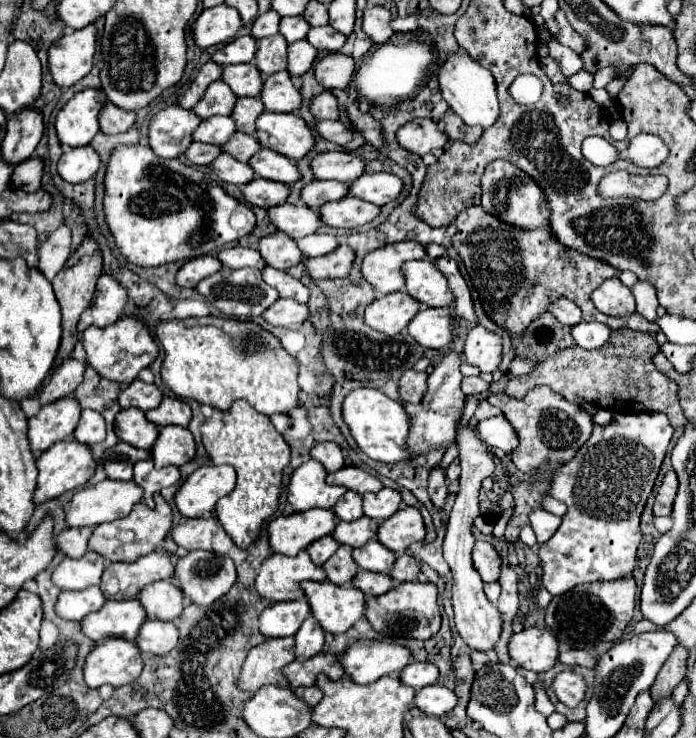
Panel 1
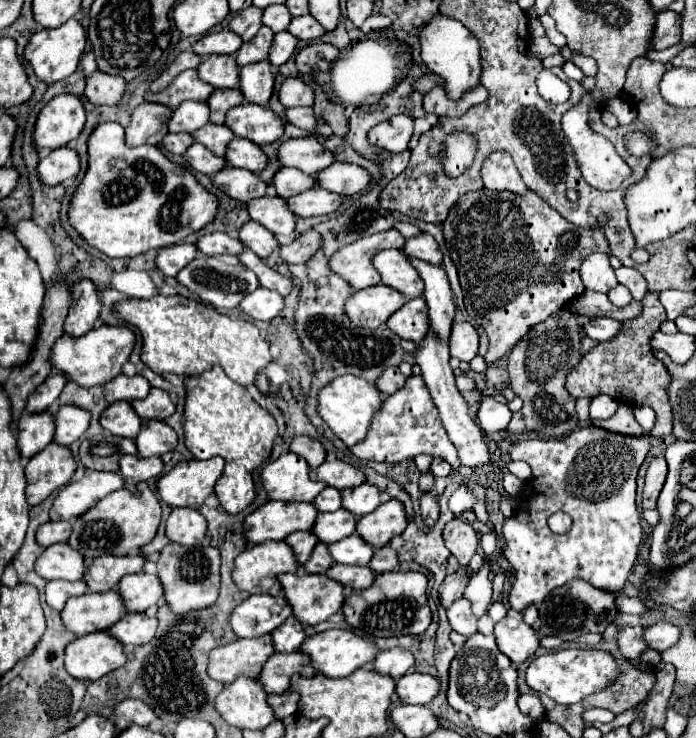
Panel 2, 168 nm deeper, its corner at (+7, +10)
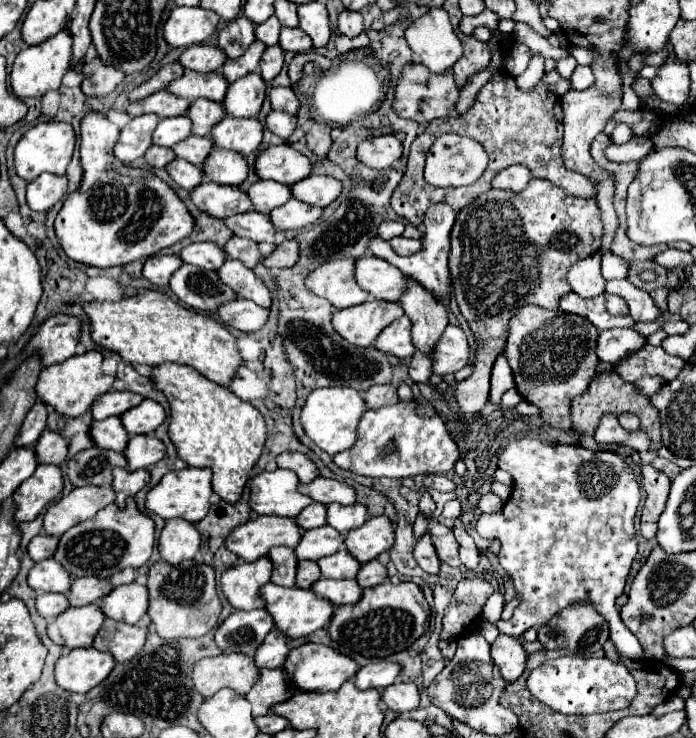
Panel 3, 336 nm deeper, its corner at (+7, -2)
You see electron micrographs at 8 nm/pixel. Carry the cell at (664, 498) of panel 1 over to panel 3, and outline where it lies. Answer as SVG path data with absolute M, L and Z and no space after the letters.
M640 464L642 468L642 488L646 492L646 502L642 508L642 522L658 522L660 512L668 500L670 492L670 478L664 476L660 470L652 468L650 464Z

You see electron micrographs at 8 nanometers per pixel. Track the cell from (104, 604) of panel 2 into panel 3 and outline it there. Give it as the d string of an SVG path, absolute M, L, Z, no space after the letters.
M96 604L68 608L54 622L48 622L48 638L62 648L90 648L106 616Z

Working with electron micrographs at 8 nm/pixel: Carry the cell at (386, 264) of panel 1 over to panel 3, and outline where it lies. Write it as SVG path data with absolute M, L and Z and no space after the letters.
M354 258L332 260L318 266L308 274L304 284L312 294L326 298L336 310L358 306L370 298L354 280Z

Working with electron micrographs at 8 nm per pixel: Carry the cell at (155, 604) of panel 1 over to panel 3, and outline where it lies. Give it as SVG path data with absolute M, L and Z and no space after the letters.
M136 582L116 586L102 600L102 612L106 618L136 624L148 610L148 590Z

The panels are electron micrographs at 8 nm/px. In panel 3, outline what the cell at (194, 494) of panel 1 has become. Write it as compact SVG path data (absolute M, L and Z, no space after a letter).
M184 468L178 472L168 472L152 490L148 490L146 510L162 516L164 520L184 518L188 522L200 522L210 508L210 494L212 494L210 480L212 480L210 468Z

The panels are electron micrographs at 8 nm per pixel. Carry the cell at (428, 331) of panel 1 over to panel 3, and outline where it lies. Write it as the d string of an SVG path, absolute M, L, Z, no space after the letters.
M402 316L388 324L376 338L374 346L384 354L394 354L398 358L410 358L414 354L414 344L410 336L410 320Z

